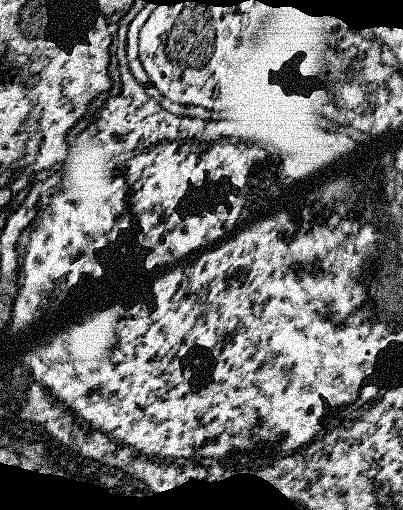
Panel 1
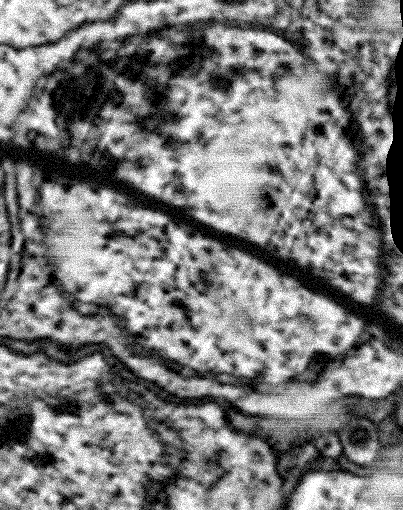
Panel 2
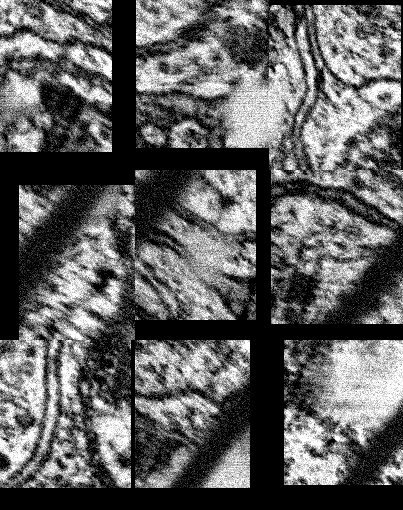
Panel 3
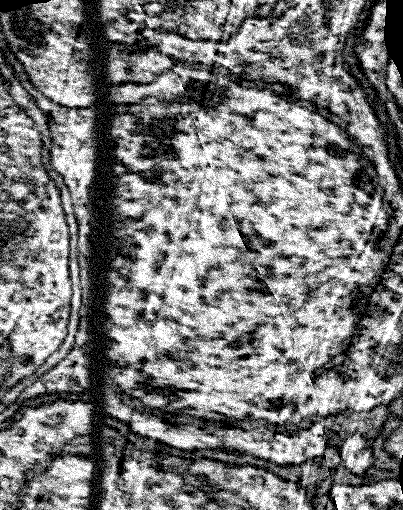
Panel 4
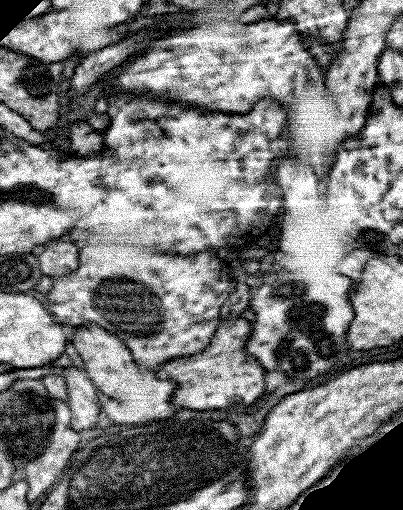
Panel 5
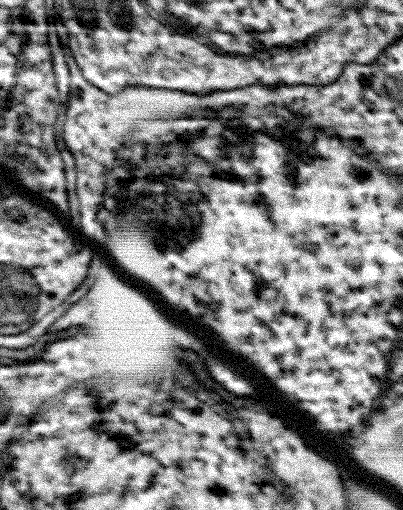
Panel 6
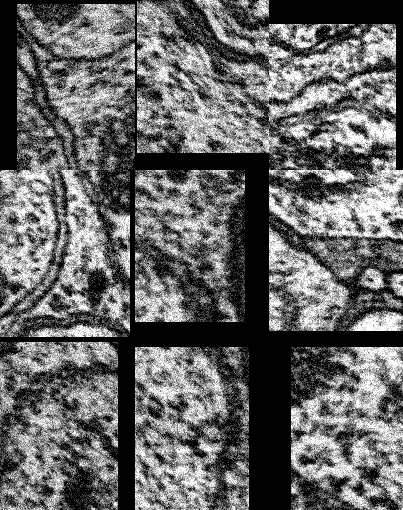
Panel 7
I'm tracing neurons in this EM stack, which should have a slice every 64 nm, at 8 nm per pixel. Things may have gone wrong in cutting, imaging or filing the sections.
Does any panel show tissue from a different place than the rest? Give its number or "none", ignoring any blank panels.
5

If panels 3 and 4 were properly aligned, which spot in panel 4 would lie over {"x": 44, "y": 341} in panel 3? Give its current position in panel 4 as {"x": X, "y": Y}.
{"x": 59, "y": 242}

